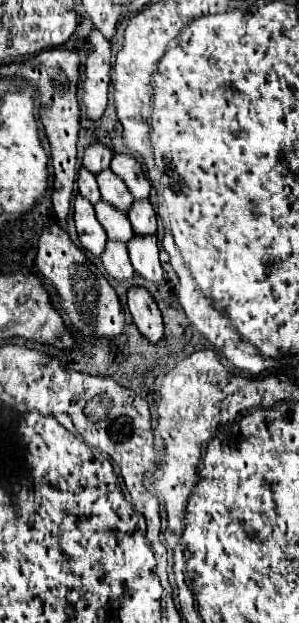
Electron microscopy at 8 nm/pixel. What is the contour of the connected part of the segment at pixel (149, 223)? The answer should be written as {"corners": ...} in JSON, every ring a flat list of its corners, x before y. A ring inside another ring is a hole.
{"corners":[[148,198,144,202,134,202,132,210,128,210,128,218,132,222,134,234,154,234,156,232,156,214]]}

